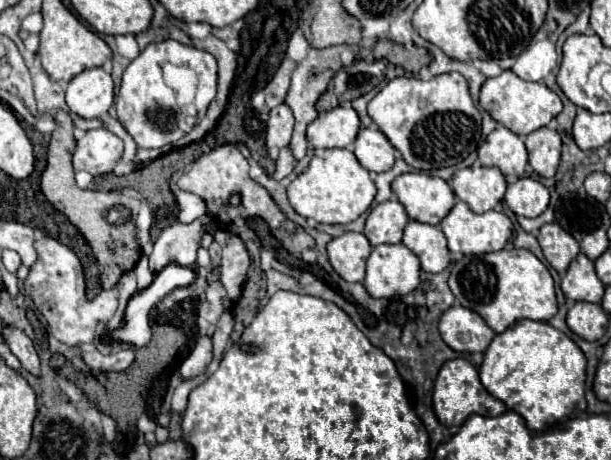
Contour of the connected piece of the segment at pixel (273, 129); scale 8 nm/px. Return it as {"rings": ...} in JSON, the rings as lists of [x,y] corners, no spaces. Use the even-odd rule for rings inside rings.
{"rings":[[[280,104],[270,110],[270,118],[266,124],[266,146],[268,148],[286,148],[292,138],[294,116],[286,104]]]}

